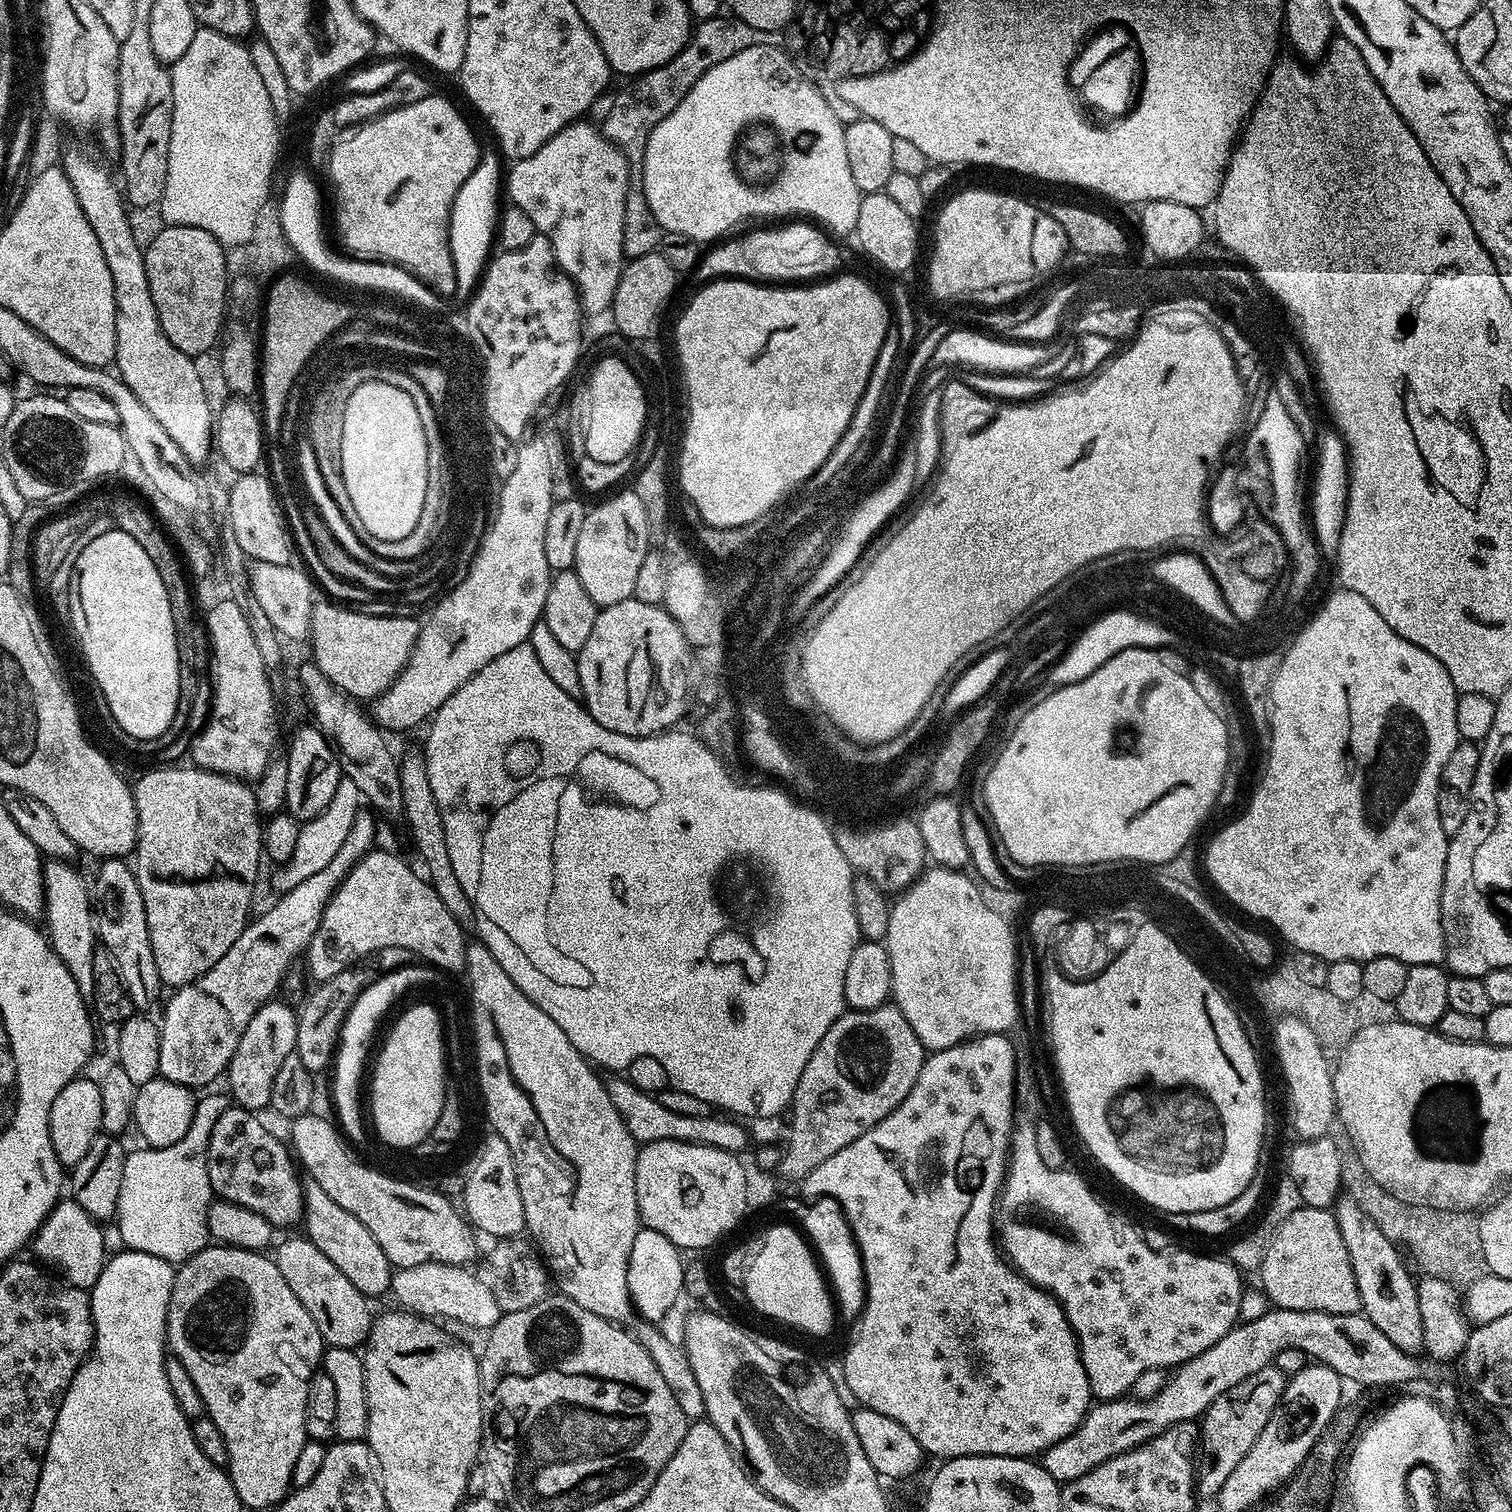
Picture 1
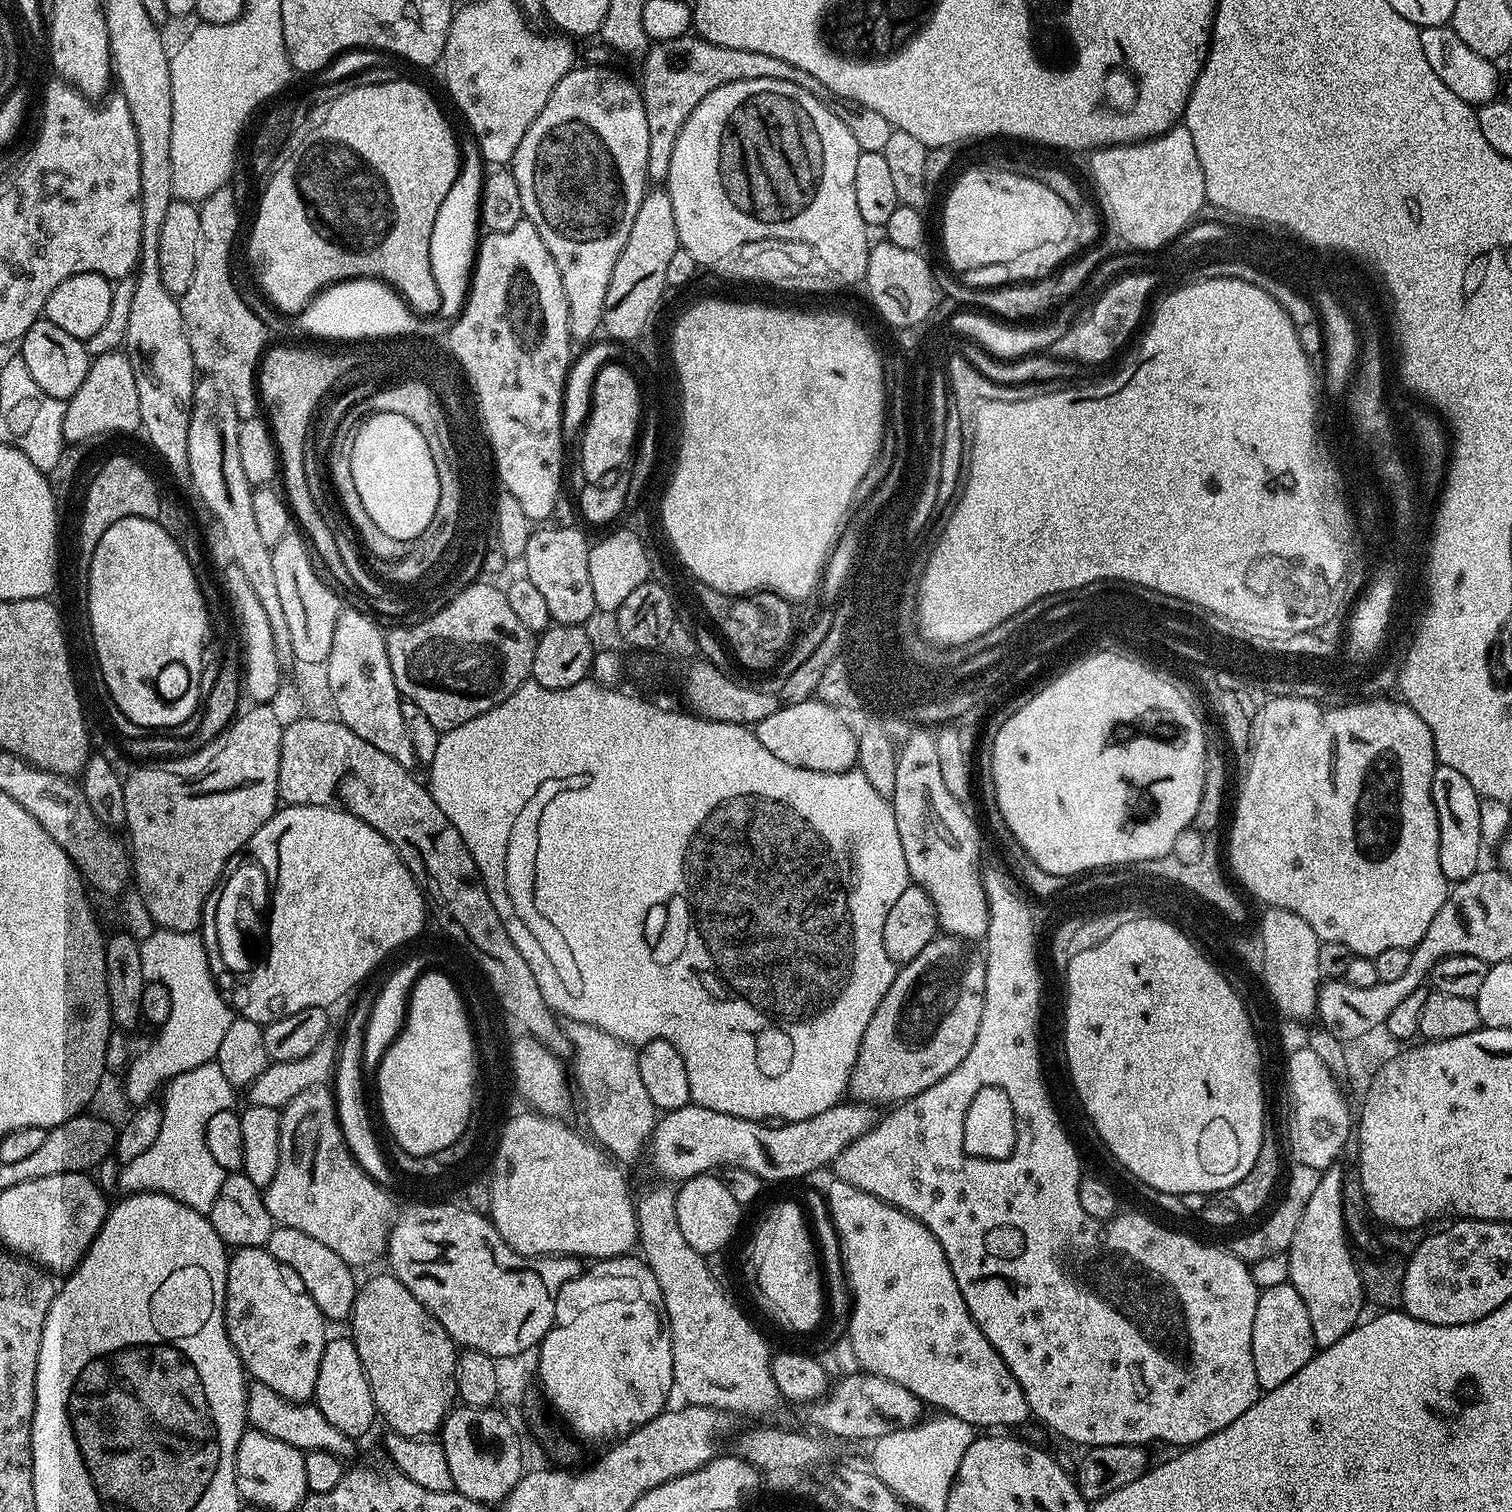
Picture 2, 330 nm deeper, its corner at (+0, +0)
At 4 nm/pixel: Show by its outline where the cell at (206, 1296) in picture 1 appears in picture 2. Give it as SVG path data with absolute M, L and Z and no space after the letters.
M237 1247L231 1253L226 1274L224 1325L238 1358L244 1363L245 1373L252 1380L270 1386L270 1390L282 1394L287 1400L308 1402L315 1397L318 1366L326 1343L326 1321L306 1286L302 1286L302 1278L298 1278L290 1266L274 1259L267 1247Z

